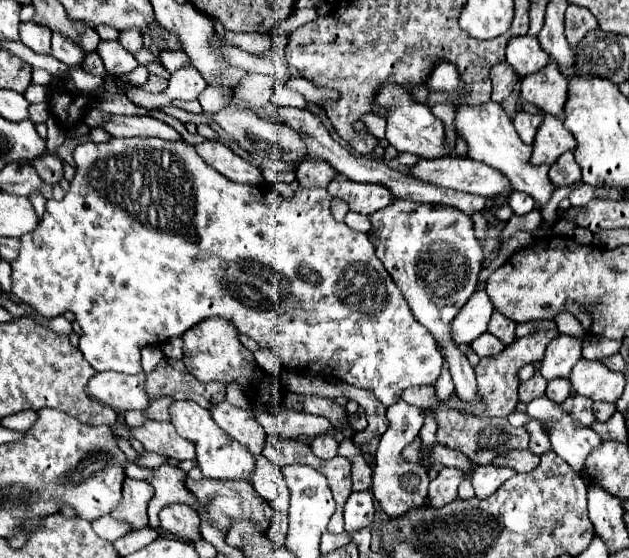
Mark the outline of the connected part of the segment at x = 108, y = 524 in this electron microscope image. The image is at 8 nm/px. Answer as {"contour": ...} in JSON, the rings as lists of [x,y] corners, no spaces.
{"contour":[[[107,514],[107,516],[101,516],[99,520],[95,520],[95,522],[93,522],[93,530],[95,530],[103,540],[109,540],[109,542],[113,542],[113,540],[125,536],[127,532],[131,532],[131,530],[129,530],[129,524],[119,522],[119,520],[111,518],[109,514]]]}

